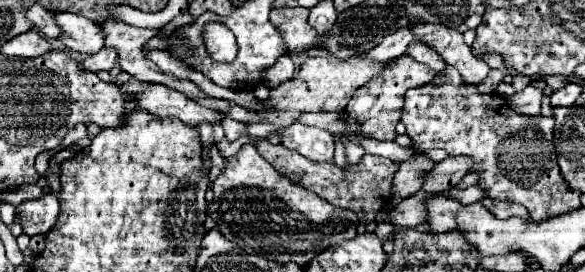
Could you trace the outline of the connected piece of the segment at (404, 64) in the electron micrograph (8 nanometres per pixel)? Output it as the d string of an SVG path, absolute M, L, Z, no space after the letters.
M403 54L399 58L385 62L381 74L373 76L363 88L359 88L357 94L353 94L351 102L347 104L347 108L345 108L347 132L377 138L377 140L395 140L395 136L397 136L395 126L401 120L405 92L411 88L429 84L433 78L435 78L435 72L429 66L413 60L409 54Z

